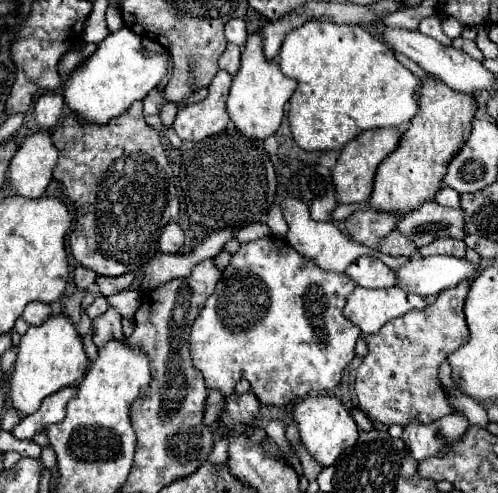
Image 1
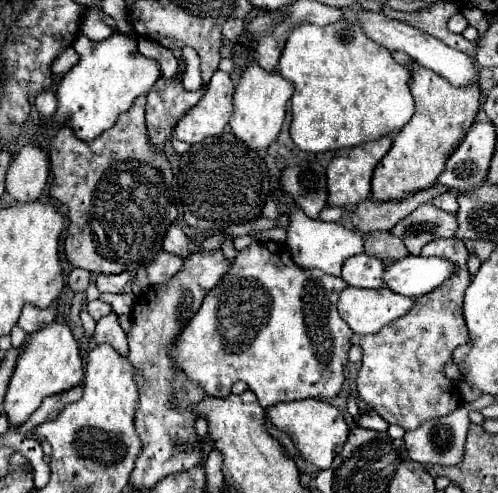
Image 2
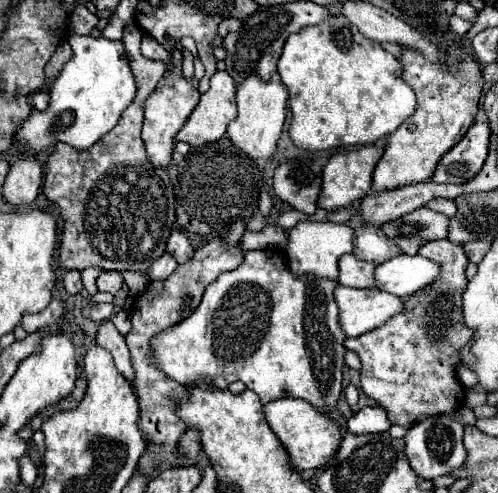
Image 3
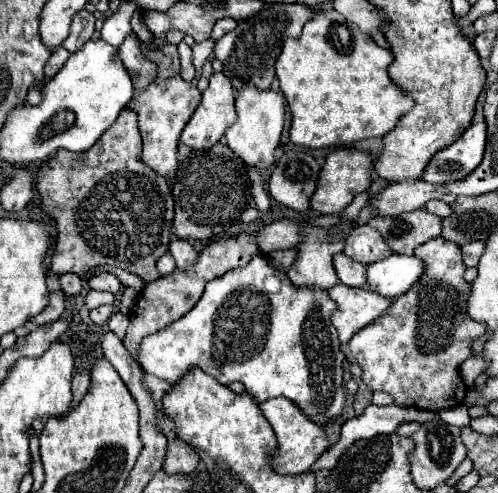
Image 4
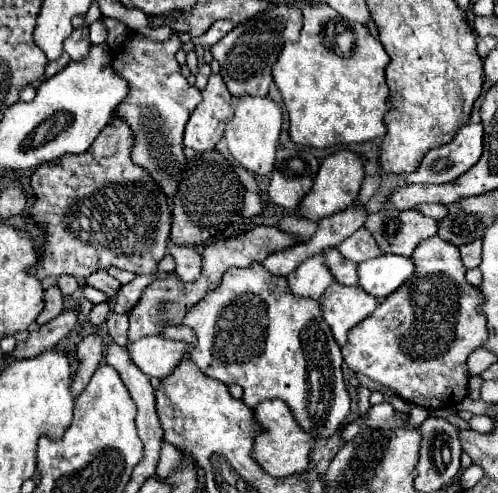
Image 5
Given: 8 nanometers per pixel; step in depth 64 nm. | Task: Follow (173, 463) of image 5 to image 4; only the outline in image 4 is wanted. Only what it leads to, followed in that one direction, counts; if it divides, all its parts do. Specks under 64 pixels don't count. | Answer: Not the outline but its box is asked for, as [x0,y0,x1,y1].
[162,438,198,472]

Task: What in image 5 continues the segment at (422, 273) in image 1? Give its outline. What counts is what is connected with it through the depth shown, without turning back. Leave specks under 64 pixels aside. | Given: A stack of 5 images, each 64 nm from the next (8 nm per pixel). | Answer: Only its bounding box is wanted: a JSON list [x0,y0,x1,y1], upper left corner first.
[358,254,414,300]

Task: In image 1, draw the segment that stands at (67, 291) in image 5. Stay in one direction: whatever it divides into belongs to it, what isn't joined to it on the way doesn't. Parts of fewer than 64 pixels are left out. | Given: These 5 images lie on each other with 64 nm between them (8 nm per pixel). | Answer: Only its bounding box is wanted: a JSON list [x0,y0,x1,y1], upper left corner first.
[74,266,96,290]

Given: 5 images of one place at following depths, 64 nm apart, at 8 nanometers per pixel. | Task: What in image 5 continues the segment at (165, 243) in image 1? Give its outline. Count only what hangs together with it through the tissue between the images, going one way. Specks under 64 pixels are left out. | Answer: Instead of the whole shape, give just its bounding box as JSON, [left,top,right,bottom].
[170,246,200,282]

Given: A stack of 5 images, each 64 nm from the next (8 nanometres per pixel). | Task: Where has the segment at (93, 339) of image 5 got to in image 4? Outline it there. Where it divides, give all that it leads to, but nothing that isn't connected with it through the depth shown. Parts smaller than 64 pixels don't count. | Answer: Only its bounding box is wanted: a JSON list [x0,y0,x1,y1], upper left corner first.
[72,372,90,408]

